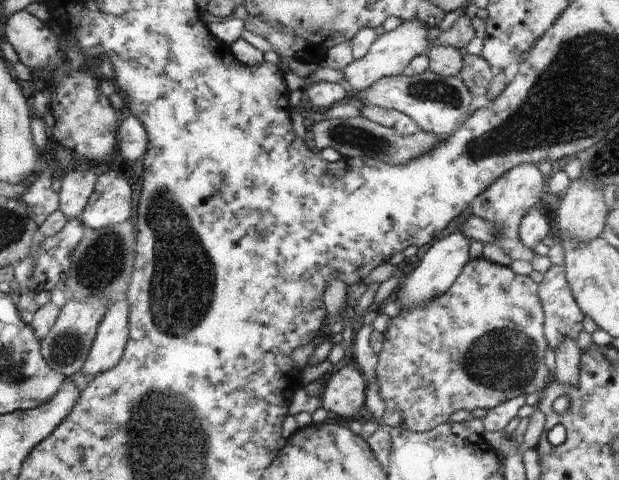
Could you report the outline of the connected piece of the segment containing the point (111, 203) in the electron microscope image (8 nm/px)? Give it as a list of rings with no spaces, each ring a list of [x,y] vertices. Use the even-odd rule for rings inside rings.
[[[115,169],[97,176],[94,192],[88,199],[81,220],[86,227],[99,229],[130,221],[132,188]]]

